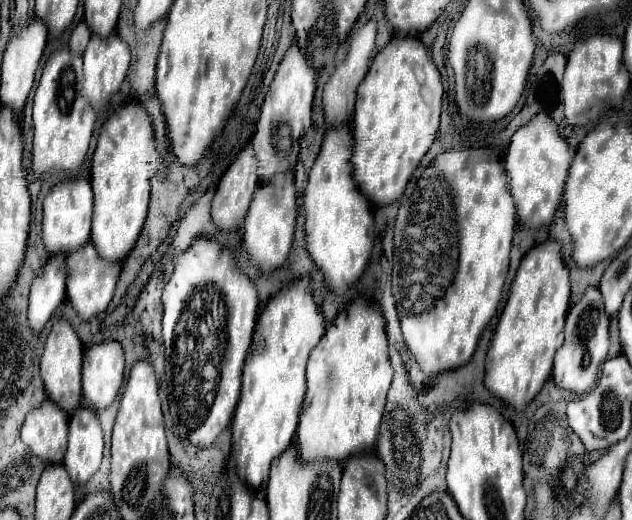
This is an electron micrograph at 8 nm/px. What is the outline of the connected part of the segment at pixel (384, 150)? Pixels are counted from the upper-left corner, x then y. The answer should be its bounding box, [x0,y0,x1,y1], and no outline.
[353,36,443,206]

